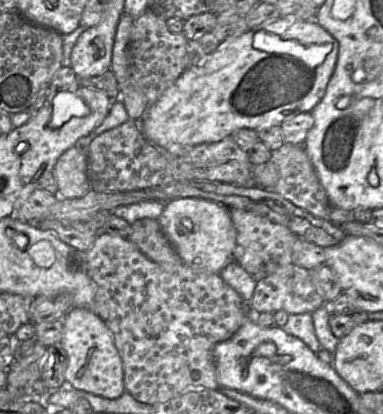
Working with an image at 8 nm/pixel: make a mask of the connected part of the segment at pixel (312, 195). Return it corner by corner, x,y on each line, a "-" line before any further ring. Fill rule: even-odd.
286,143
279,148
278,150
273,151
273,155
271,157
273,159
273,162
275,161
280,169
280,178
277,182
277,184
272,189
265,189
265,190
272,190
273,192
280,194
284,198
291,201
294,205
297,207
300,207
302,209
305,209
306,211
310,212
316,217
323,218
323,219
329,219
329,215
331,213
331,210
333,207
331,206
328,196
324,188
322,187
316,171
304,149
303,145
293,145

